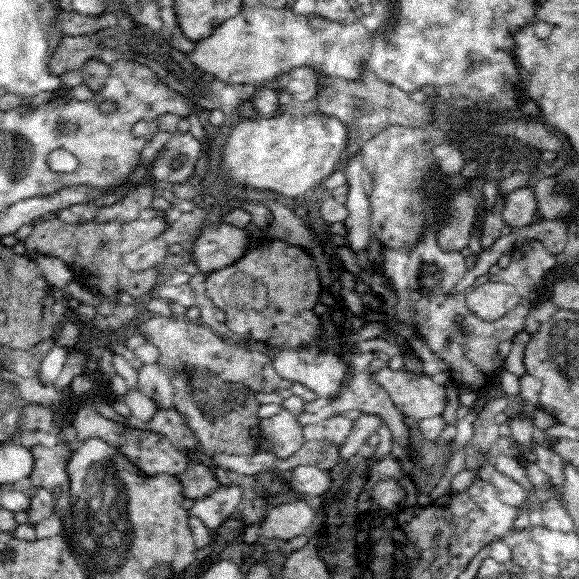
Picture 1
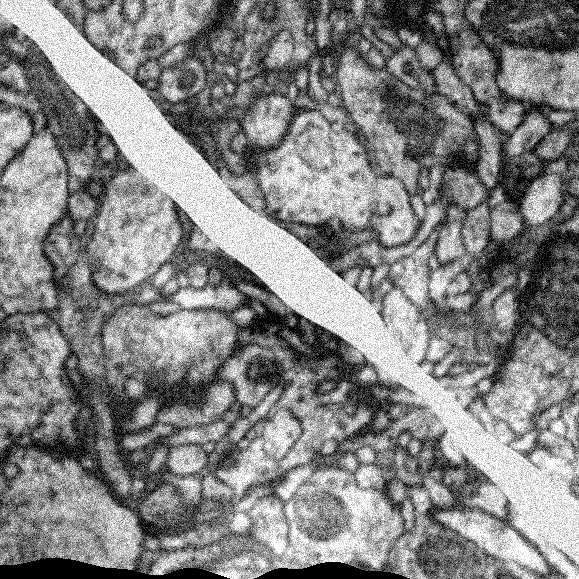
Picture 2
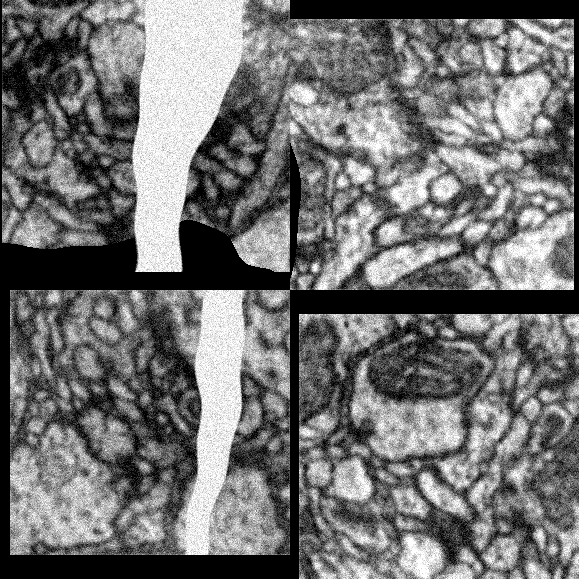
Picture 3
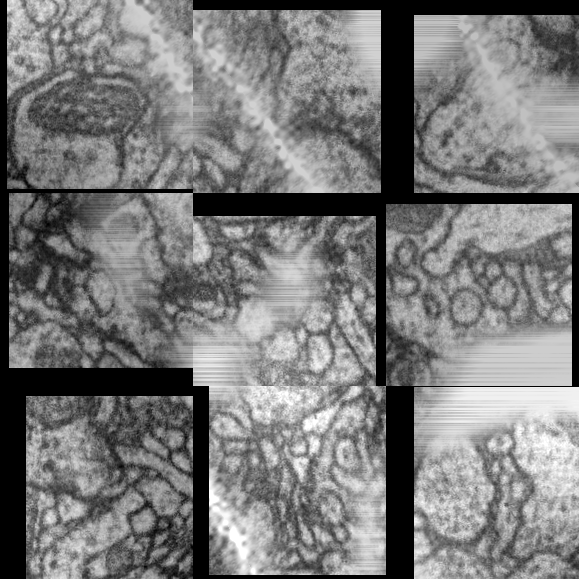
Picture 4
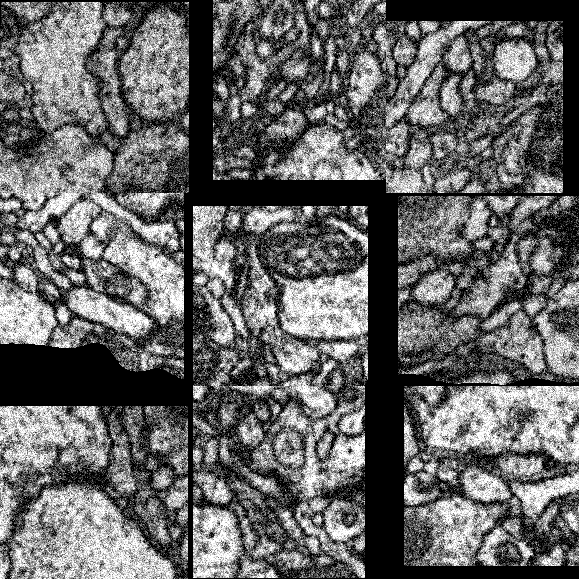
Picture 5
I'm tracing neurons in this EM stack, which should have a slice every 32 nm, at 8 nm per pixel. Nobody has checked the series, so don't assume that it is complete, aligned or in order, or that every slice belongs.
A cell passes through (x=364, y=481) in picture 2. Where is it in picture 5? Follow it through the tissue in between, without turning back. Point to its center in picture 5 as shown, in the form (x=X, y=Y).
(x=25, y=278)

